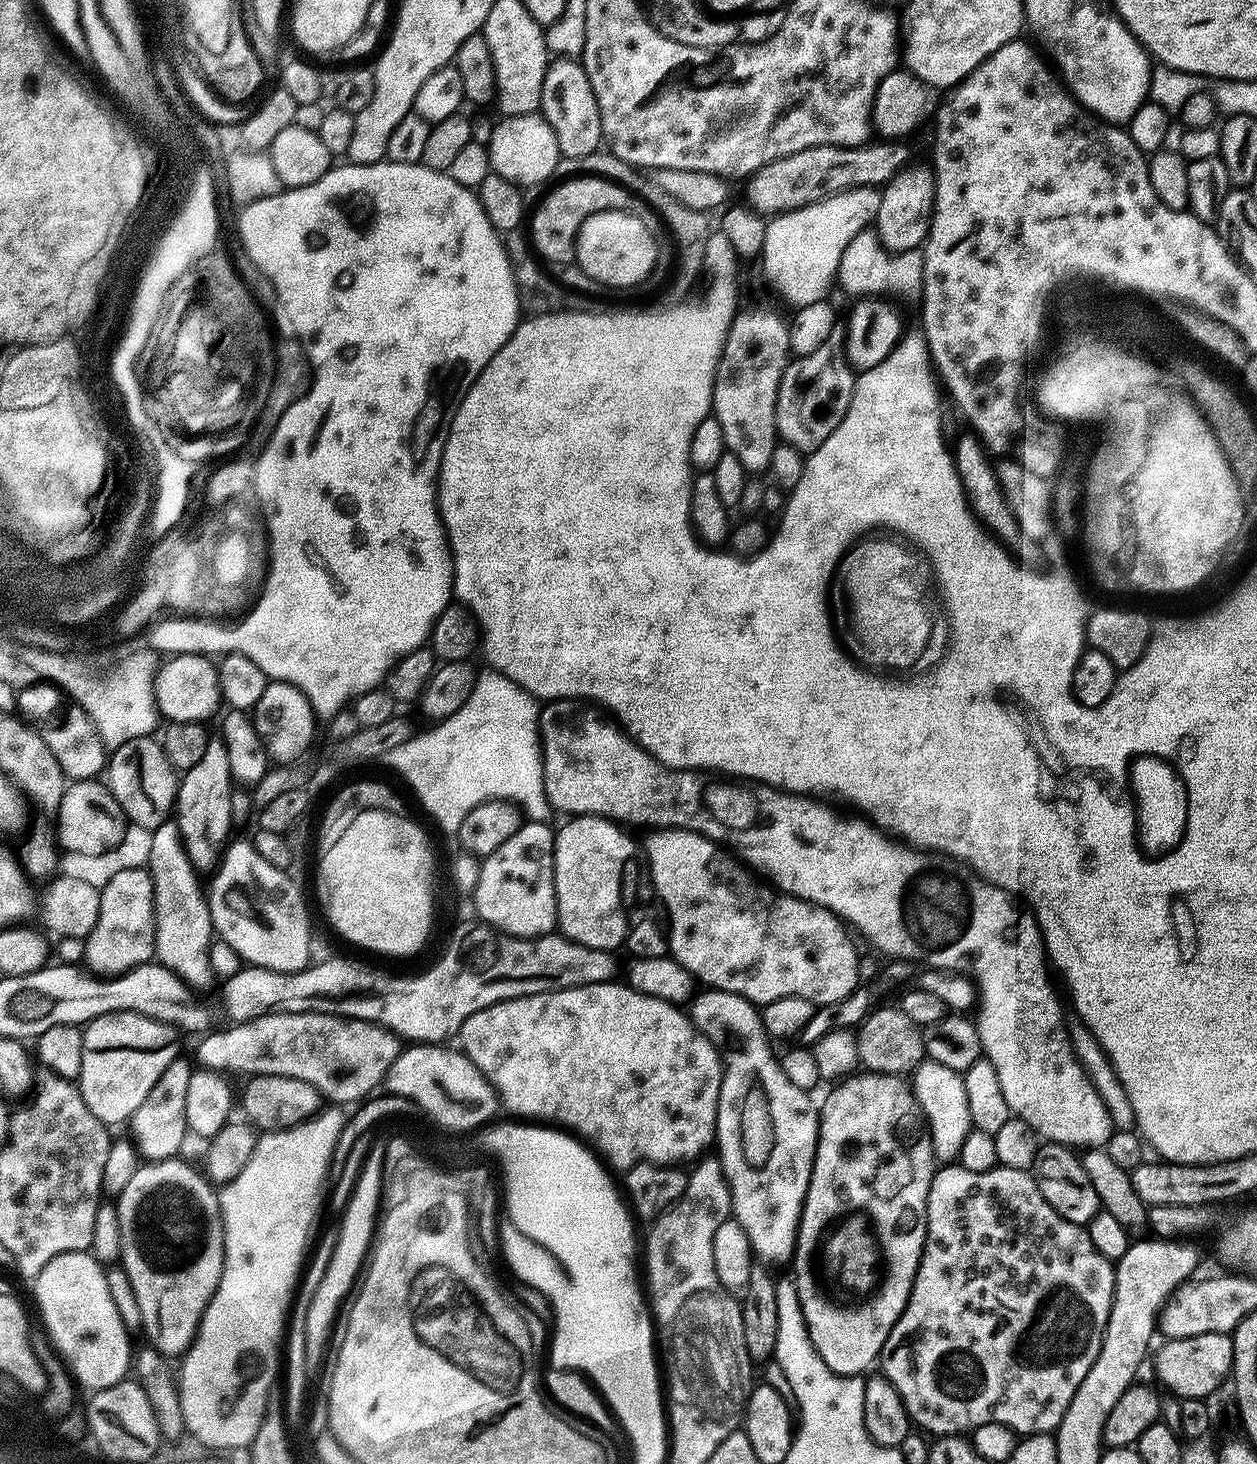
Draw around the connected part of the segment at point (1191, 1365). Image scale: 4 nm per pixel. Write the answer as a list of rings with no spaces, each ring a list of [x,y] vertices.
[[[1215,1332],[1214,1334],[1198,1334],[1197,1336],[1191,1336],[1190,1338],[1178,1338],[1177,1340],[1165,1339],[1163,1343],[1164,1345],[1162,1345],[1157,1352],[1155,1349],[1154,1352],[1154,1360],[1156,1356],[1156,1376],[1162,1383],[1165,1384],[1166,1387],[1172,1390],[1173,1394],[1176,1395],[1173,1397],[1183,1398],[1186,1400],[1204,1400],[1205,1398],[1208,1398],[1208,1395],[1210,1395],[1211,1392],[1216,1392],[1219,1390],[1220,1383],[1222,1383],[1223,1380],[1227,1381],[1229,1379],[1232,1370],[1232,1337],[1229,1335],[1229,1333]]]

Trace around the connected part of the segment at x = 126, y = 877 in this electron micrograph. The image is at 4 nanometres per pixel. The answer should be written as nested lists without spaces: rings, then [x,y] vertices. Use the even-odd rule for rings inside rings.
[[[147,867],[124,868],[108,880],[108,885],[100,888],[100,913],[94,930],[86,938],[83,963],[87,971],[100,978],[119,978],[131,972],[139,964],[149,963],[156,955],[156,919],[154,918],[154,898],[152,878]]]

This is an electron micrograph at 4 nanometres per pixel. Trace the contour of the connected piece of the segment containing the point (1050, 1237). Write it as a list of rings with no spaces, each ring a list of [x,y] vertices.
[[[959,1166],[937,1167],[928,1195],[928,1229],[924,1253],[912,1283],[910,1298],[898,1322],[894,1322],[878,1357],[879,1371],[892,1383],[894,1390],[898,1390],[908,1411],[909,1421],[925,1433],[933,1432],[933,1437],[968,1434],[978,1426],[986,1426],[986,1422],[998,1422],[1021,1437],[1055,1433],[1078,1386],[1082,1386],[1082,1378],[1090,1374],[1090,1366],[1094,1366],[1094,1358],[1098,1358],[1112,1309],[1115,1281],[1113,1261],[1094,1250],[1094,1242],[1090,1242],[1087,1227],[1062,1218],[1062,1214],[1058,1214],[1058,1210],[1054,1210],[1054,1206],[1042,1198],[1042,1190],[1038,1190],[1035,1175],[1031,1171],[999,1166],[988,1172],[971,1172]]]

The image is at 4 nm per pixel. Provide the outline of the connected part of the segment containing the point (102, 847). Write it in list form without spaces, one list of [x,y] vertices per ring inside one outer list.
[[[96,778],[71,781],[65,787],[56,819],[58,819],[56,832],[61,844],[59,847],[82,856],[100,856],[103,852],[118,847],[123,842],[128,828],[130,829],[122,806],[118,806],[107,783]]]

